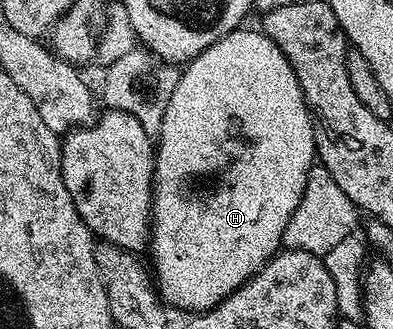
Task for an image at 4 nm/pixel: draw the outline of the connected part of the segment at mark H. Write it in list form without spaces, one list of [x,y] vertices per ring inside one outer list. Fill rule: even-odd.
[[[236,29],[225,36],[224,39],[218,39],[215,44],[209,49],[205,49],[198,55],[197,58],[192,59],[190,63],[182,68],[176,88],[173,89],[172,96],[168,99],[168,103],[164,109],[164,119],[161,121],[160,129],[157,134],[157,142],[155,143],[155,181],[153,184],[153,198],[151,201],[151,238],[149,240],[149,252],[151,251],[151,263],[153,268],[153,282],[159,292],[159,298],[163,300],[168,308],[180,307],[186,313],[202,313],[212,307],[219,306],[223,300],[229,298],[240,285],[246,283],[248,279],[255,276],[255,274],[264,267],[269,260],[280,250],[281,244],[284,242],[284,235],[286,233],[286,226],[294,215],[302,195],[305,193],[307,175],[310,173],[313,164],[317,159],[317,127],[313,122],[313,116],[307,106],[305,97],[301,93],[301,85],[297,81],[297,73],[293,73],[293,69],[289,65],[289,61],[285,57],[285,53],[281,53],[281,49],[277,49],[277,45],[273,45],[273,41],[269,41],[269,37],[264,35],[262,30],[255,29],[255,31],[243,31],[244,29]]]

